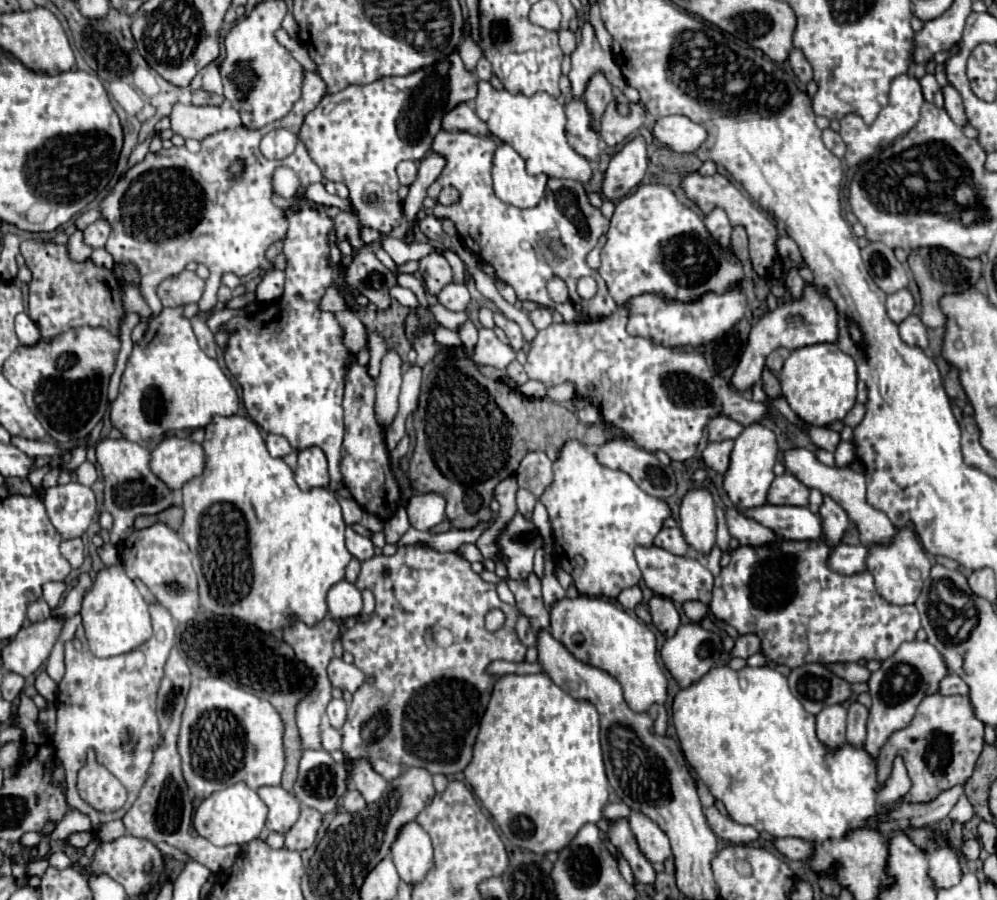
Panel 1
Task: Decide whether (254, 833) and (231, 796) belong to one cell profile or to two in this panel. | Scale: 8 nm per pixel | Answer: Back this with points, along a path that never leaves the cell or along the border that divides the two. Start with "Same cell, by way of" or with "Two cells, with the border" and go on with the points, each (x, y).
Same cell, by way of (241, 815)

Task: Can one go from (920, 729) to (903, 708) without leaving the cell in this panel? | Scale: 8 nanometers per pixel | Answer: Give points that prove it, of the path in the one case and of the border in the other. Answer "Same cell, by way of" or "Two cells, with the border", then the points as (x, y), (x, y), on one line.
Two cells, with the border (877, 758), (892, 733), (911, 725), (922, 699), (925, 696), (939, 692)

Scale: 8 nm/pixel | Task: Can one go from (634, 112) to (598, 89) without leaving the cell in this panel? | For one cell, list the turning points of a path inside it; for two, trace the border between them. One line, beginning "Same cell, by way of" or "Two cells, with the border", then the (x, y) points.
Two cells, with the border (599, 132), (599, 124), (602, 115), (604, 114), (606, 107), (610, 104), (610, 101), (613, 100), (615, 96)

